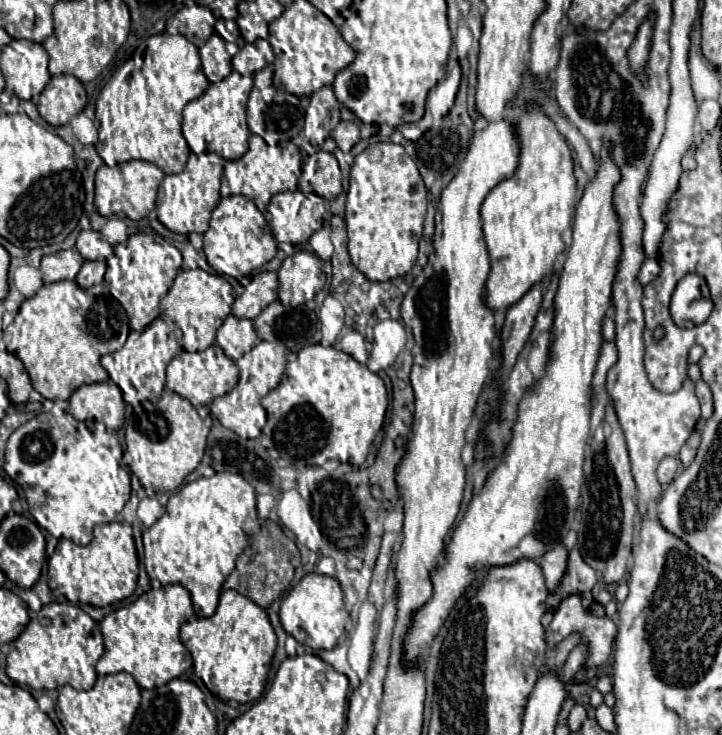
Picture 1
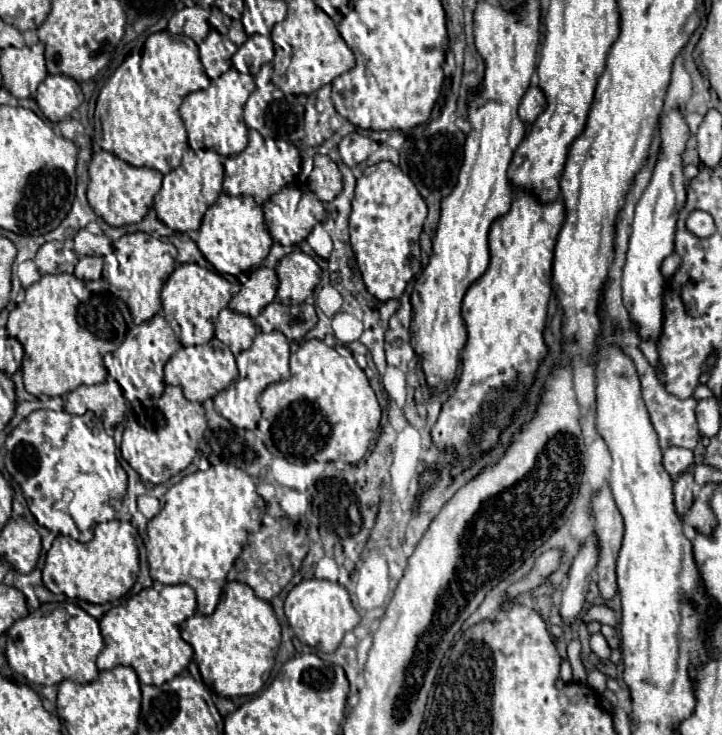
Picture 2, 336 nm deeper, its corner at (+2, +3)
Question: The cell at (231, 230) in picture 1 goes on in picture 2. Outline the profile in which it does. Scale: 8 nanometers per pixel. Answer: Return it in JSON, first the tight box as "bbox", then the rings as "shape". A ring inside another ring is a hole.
{"bbox":[198,193,272,284],"shape":[[[222,193],[206,211],[202,219],[202,227],[198,231],[198,249],[210,261],[210,265],[222,273],[231,284],[237,284],[238,279],[233,275],[240,275],[252,267],[258,267],[272,247],[272,237],[264,223],[262,207],[250,197],[232,197]]]}

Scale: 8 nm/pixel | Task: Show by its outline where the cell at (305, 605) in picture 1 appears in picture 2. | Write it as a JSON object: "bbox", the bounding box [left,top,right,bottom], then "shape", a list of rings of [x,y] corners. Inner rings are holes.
{"bbox":[284,579,360,653],"shape":[[[304,579],[300,581],[284,601],[284,613],[294,629],[296,637],[324,653],[334,653],[342,643],[346,631],[352,631],[360,623],[360,615],[350,603],[348,591],[340,583],[322,581],[322,579]]]}

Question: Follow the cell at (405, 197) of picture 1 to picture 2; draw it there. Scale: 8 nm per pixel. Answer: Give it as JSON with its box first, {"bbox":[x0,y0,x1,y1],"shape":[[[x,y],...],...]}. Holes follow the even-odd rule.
{"bbox":[350,161,426,301],"shape":[[[390,161],[366,167],[356,183],[350,213],[350,243],[370,295],[378,301],[398,299],[408,281],[420,273],[418,237],[426,219],[426,203],[414,183]]]}

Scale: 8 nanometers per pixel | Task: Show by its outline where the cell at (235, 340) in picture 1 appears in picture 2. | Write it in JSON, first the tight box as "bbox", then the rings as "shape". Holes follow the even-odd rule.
{"bbox":[216,309,256,355],"shape":[[[222,309],[216,321],[216,337],[230,347],[234,355],[248,349],[256,335],[256,325],[250,317],[240,315],[232,309]]]}

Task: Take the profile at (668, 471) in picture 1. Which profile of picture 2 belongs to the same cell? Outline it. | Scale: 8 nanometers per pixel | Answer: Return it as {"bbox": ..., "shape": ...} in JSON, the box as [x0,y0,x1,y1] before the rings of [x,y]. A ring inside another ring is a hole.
{"bbox":[664,447,694,477],"shape":[[[670,447],[664,451],[664,469],[670,473],[670,477],[680,477],[682,473],[686,473],[690,469],[690,465],[694,463],[694,455],[690,449],[682,449],[682,447]]]}

